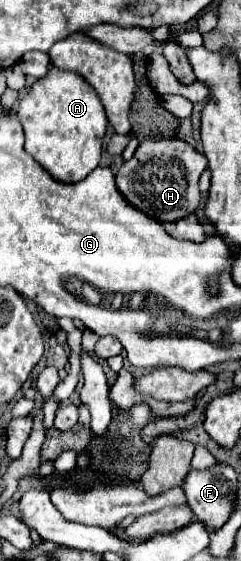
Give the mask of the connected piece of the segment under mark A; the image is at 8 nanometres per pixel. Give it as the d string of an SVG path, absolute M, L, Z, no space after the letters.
M51 67L49 73L35 81L21 99L17 117L25 131L25 151L55 181L77 183L99 167L107 117L97 93L93 93L77 73L65 73Z

